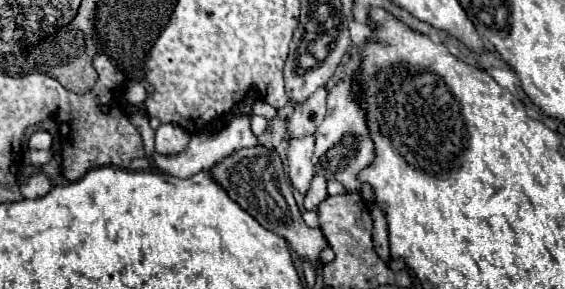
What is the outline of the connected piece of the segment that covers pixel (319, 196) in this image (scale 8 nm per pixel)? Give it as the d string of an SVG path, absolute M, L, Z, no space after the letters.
M314 174L312 182L310 182L310 188L306 192L306 198L304 198L304 208L306 210L316 210L318 204L322 200L326 200L326 198L328 198L328 192L326 192L326 180L324 180L324 176Z

